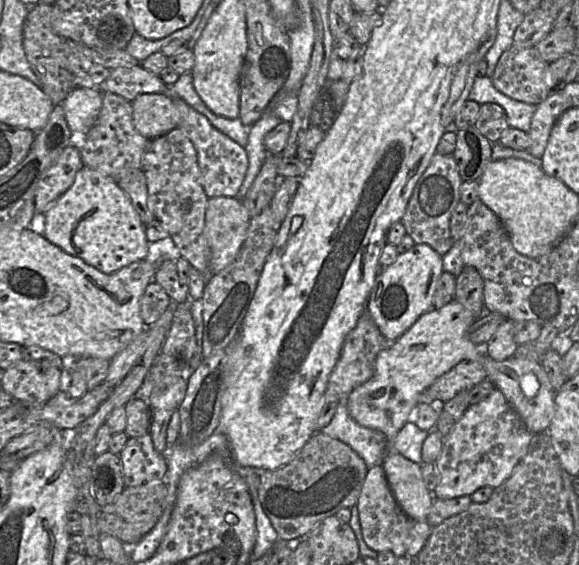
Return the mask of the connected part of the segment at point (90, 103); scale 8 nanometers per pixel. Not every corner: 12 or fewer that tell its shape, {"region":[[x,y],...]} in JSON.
{"region":[[71,89],[62,106],[71,131],[88,133],[103,92]]}

